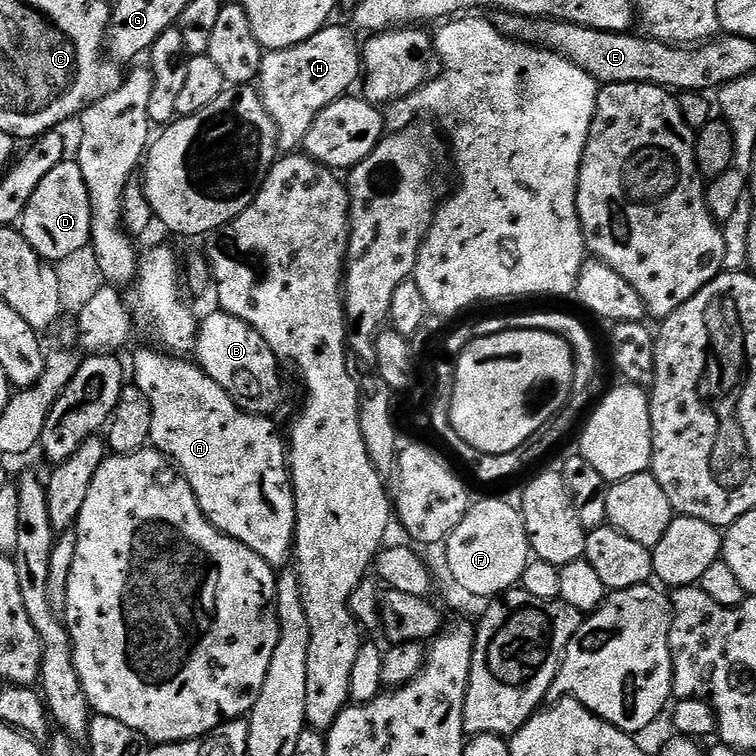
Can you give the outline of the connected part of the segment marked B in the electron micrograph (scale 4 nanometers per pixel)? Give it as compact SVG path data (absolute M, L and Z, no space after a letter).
M213 310L208 317L199 321L196 329L195 363L222 390L230 394L233 402L244 412L254 416L271 417L272 412L280 408L280 372L276 369L278 357L272 347L242 318L234 318L230 314Z

